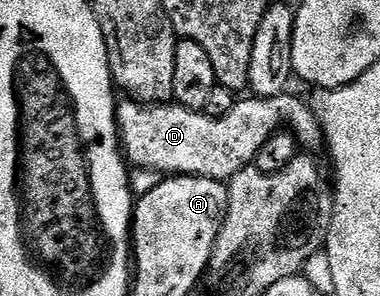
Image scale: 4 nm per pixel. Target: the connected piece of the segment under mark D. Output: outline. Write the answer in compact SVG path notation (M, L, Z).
M290 93L271 95L268 97L248 97L242 103L237 103L226 115L209 115L200 111L192 111L178 105L176 102L142 105L137 101L118 102L117 129L119 143L123 154L134 168L146 167L149 171L162 171L165 177L175 175L198 175L204 179L219 179L228 181L235 173L250 166L256 160L259 149L269 142L269 136L276 135L282 129L288 129L298 144L305 149L322 146L323 132L321 123L313 116L312 106L301 99L296 99Z

